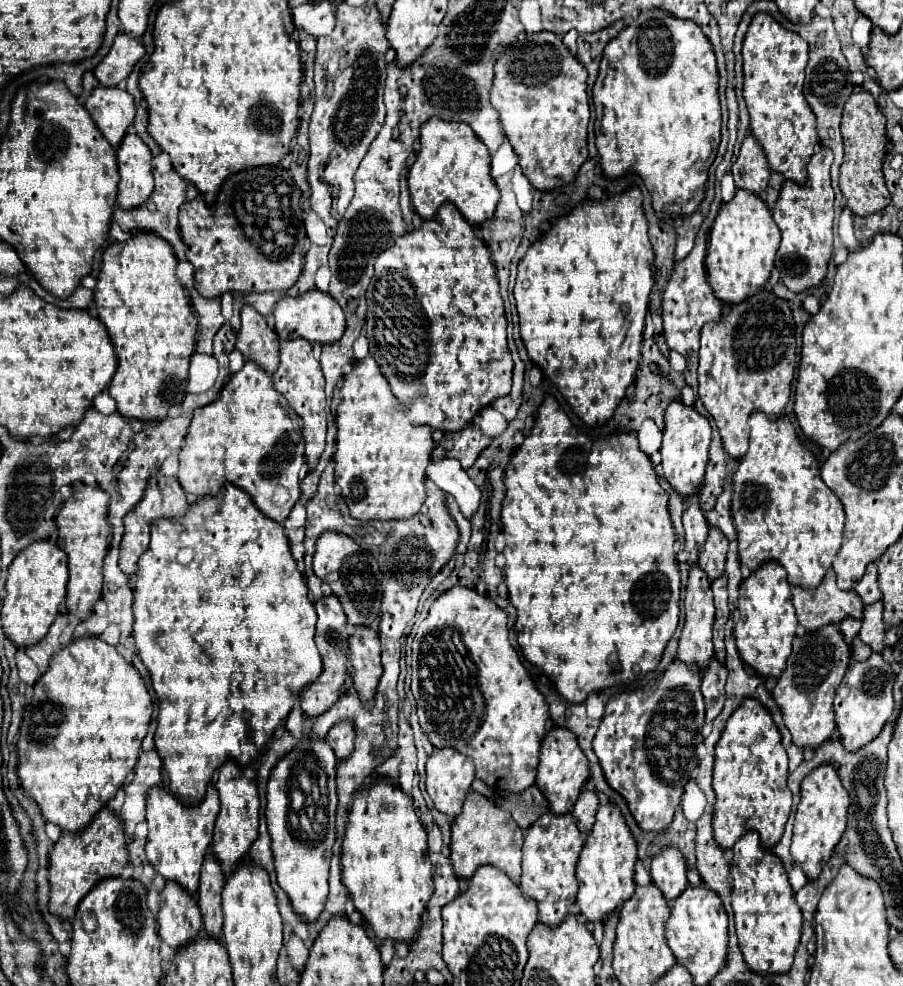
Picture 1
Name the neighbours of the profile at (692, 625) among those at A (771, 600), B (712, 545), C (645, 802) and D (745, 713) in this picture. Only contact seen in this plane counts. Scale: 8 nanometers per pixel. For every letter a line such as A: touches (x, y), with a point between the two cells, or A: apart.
A: apart
B: touches (705, 571)
C: touches (689, 663)
D: apart

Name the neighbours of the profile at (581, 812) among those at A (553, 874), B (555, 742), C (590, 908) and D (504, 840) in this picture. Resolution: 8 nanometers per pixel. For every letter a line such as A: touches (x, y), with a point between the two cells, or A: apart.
A: touches (577, 824)
B: touches (577, 797)
C: touches (594, 819)
D: apart

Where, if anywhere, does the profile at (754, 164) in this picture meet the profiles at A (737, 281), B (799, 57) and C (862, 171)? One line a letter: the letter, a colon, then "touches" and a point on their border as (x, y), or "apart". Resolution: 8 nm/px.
A: touches (750, 192)
B: touches (761, 148)
C: apart

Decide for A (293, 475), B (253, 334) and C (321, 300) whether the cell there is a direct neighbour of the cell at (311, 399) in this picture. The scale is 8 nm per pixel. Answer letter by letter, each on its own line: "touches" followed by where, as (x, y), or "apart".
A: touches (294, 413)
B: touches (278, 357)
C: touches (297, 337)

